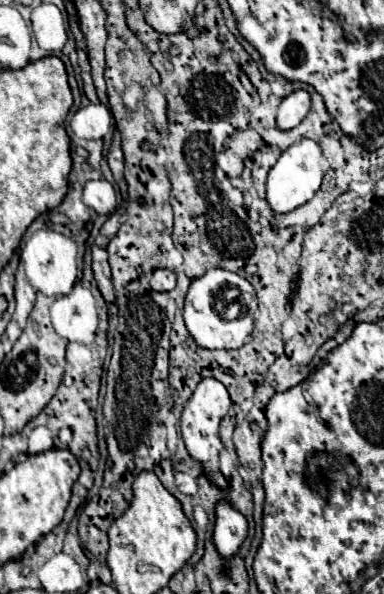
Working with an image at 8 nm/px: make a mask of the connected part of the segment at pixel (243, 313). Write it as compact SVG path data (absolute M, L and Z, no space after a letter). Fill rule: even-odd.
M211 268L201 278L193 280L185 296L185 326L197 346L207 350L241 348L253 332L253 318L257 312L257 296L253 286L239 274Z

